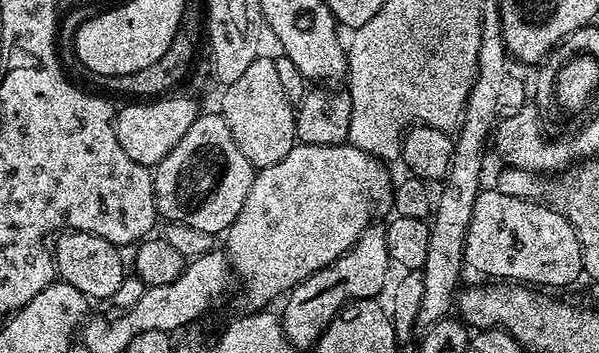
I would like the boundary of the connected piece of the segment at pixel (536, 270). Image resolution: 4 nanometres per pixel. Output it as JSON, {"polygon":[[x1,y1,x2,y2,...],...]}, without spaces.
{"polygon":[[497,187,483,188,478,194,475,206,472,208,471,222,468,223,466,242,464,243,463,255,465,264,470,265,478,273,483,273,486,279,501,279,506,283,525,283,531,287,550,287,546,285,570,285,577,277,583,276,582,272,582,252,580,251,580,239,576,235,576,231,572,227,572,223,568,223,568,219,563,213,557,213,555,209,549,205,537,200,527,199,524,197,513,197,512,195,504,195]]}

